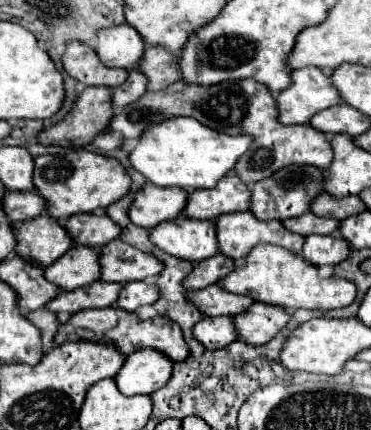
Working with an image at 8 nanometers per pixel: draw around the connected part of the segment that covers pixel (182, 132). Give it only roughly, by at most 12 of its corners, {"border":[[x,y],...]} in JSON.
{"border":[[185,116],[129,154],[151,184],[213,188],[251,146]]}

